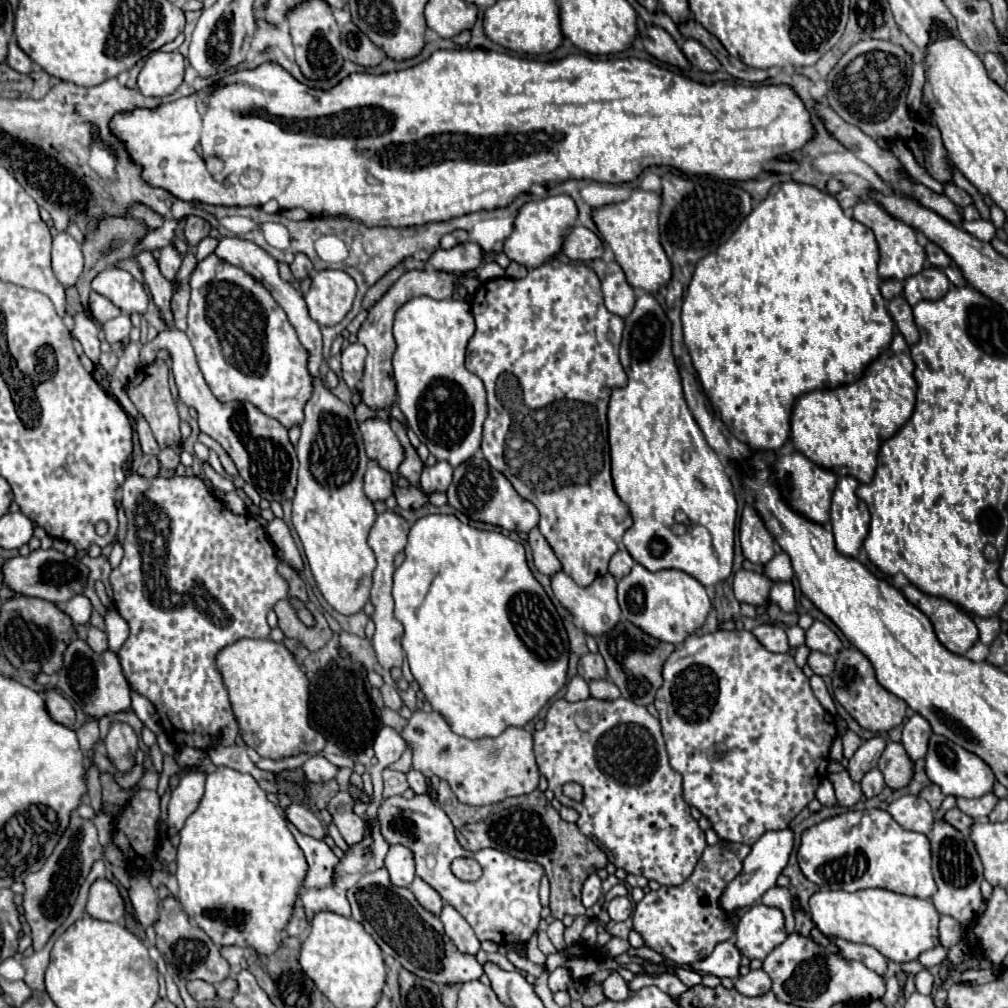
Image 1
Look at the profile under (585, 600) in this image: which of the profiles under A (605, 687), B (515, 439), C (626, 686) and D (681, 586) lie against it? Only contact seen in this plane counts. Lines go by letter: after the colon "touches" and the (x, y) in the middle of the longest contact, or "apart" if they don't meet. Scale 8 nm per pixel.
A: apart
B: touches (578, 583)
C: touches (609, 630)
D: touches (618, 601)

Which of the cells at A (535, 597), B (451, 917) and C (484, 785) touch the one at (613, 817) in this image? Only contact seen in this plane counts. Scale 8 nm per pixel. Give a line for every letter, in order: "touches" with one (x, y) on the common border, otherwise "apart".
A: touches (551, 701)
B: apart
C: touches (534, 753)

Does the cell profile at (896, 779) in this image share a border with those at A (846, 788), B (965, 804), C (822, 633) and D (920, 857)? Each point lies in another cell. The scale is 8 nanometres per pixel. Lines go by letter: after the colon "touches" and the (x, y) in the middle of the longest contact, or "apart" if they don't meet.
A: apart
B: apart
C: apart
D: apart

